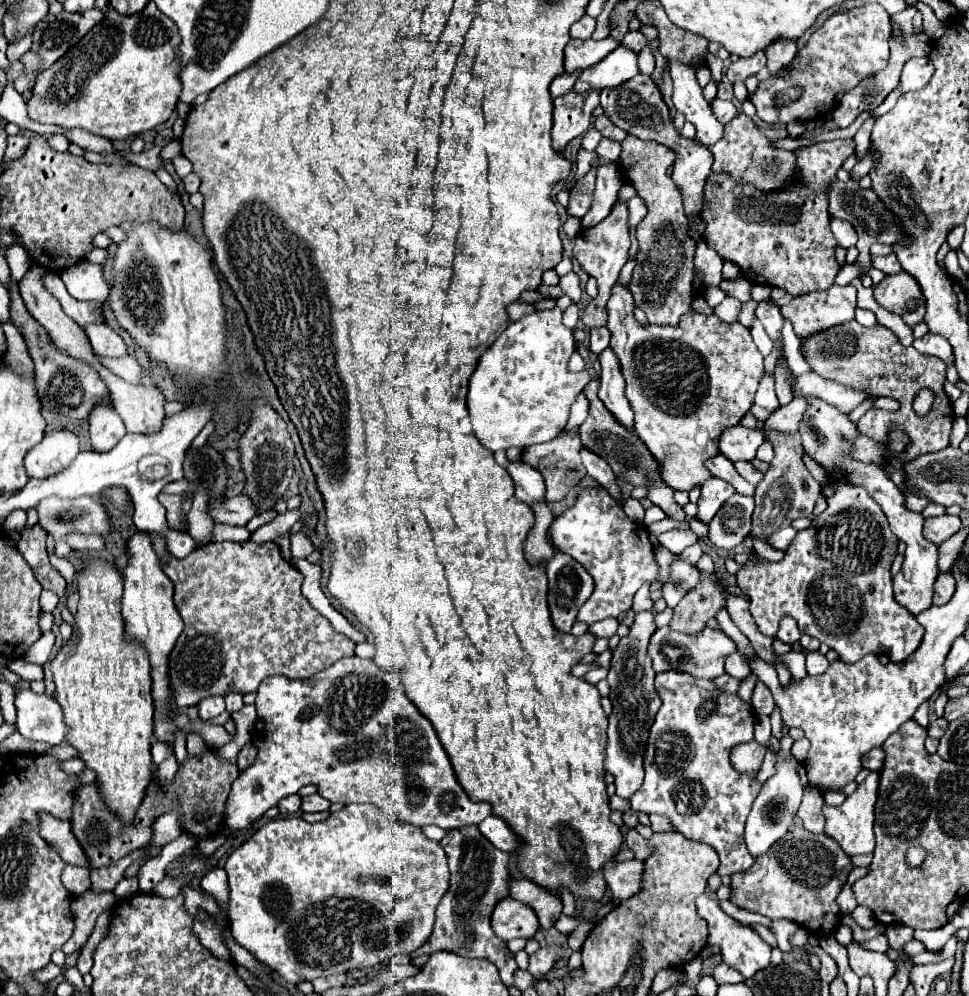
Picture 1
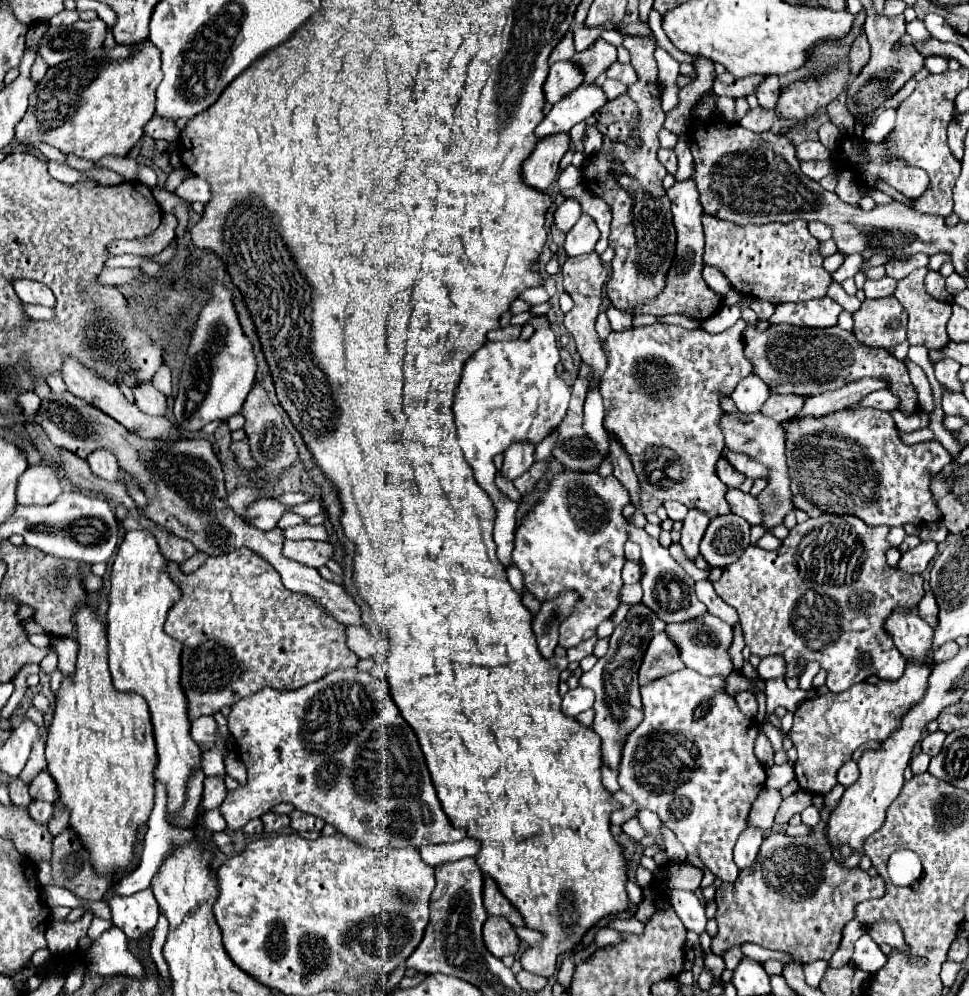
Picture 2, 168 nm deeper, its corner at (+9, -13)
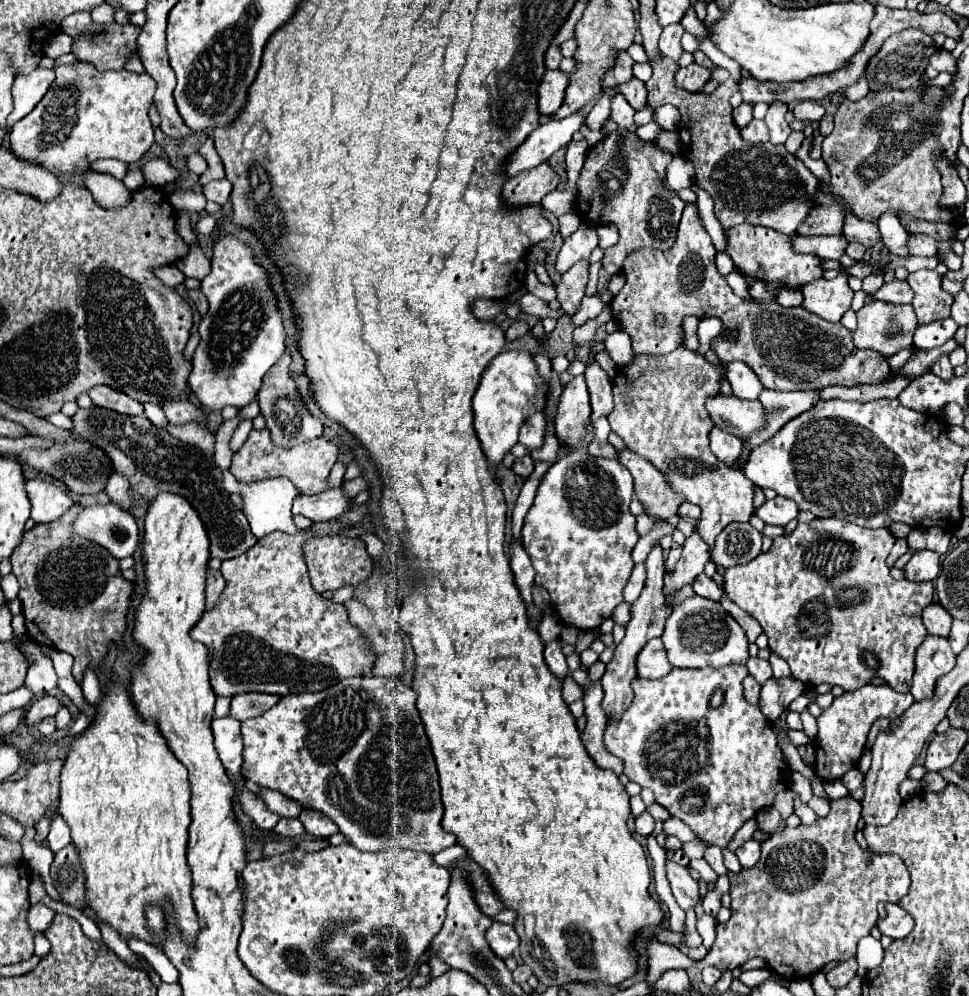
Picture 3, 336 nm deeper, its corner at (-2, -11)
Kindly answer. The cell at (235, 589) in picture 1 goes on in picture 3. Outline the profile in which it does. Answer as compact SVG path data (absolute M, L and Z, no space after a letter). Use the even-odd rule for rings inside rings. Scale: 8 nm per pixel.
M317 522L315 526L311 526L307 530L307 534L303 536L287 536L287 534L281 534L281 532L273 532L265 538L261 538L253 548L249 548L247 552L243 552L241 556L235 556L235 558L229 558L229 560L223 560L221 564L221 574L225 578L225 590L221 592L221 598L219 602L211 608L211 610L205 610L201 620L191 628L191 638L197 640L197 642L203 642L209 650L211 650L211 660L209 660L209 678L211 678L211 688L215 692L215 696L235 696L235 694L245 694L245 692L263 692L263 694L275 694L275 696L287 696L287 694L301 694L301 692L319 692L319 690L325 690L327 686L333 686L337 684L339 680L343 678L349 678L349 676L361 676L365 672L371 672L373 668L373 648L369 646L369 640L361 634L361 630L349 622L349 614L347 614L347 608L343 604L335 604L333 600L327 600L323 598L321 594L317 594L313 588L311 588L311 580L309 580L309 572L307 572L307 566L305 566L305 560L301 556L301 542L303 540L309 540L313 536L327 536L335 530L339 530L341 526L333 526L329 522Z

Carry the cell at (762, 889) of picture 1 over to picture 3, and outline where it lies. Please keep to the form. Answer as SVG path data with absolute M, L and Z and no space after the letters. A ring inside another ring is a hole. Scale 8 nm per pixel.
M851 794L839 798L839 800L831 800L831 812L825 818L819 818L813 826L799 826L799 828L785 828L779 834L773 834L769 840L763 842L761 848L761 860L757 862L757 866L753 868L743 868L739 874L729 874L731 880L731 918L727 924L717 924L717 938L713 948L709 950L709 954L701 961L695 961L694 965L698 970L702 971L706 966L717 966L719 970L725 968L737 968L739 964L745 964L749 958L761 956L767 960L769 968L777 974L781 974L787 980L799 980L799 978L807 978L809 974L815 974L819 970L823 970L825 964L829 964L831 960L849 960L855 956L857 952L857 942L859 938L867 936L869 930L875 926L877 922L877 904L879 902L899 902L907 890L909 890L909 872L905 868L905 864L901 862L901 858L897 856L889 856L889 854L871 854L865 852L857 842L855 842L855 832L857 832L857 822L861 816L861 802L857 798L853 798Z

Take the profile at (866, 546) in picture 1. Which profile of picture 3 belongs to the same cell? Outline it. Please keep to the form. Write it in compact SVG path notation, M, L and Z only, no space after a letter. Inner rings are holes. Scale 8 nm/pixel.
M815 518L807 524L799 524L791 534L787 536L779 536L773 540L773 546L767 552L761 552L757 558L753 558L747 564L741 566L733 566L725 570L725 594L729 596L729 600L733 600L739 608L743 608L747 614L751 614L761 626L763 632L769 636L769 648L781 656L793 676L797 680L801 680L805 686L815 688L821 682L829 682L829 684L837 684L843 690L857 690L865 684L869 684L875 676L883 678L893 690L897 692L909 692L911 686L911 678L913 678L913 650L921 644L921 638L925 638L925 628L923 628L923 620L921 620L921 612L927 604L933 602L933 582L911 582L911 580L895 580L889 574L889 566L885 564L893 544L895 544L895 536L889 528L877 528L877 530L869 530L869 528L861 528L857 524L851 522L843 522L837 518Z

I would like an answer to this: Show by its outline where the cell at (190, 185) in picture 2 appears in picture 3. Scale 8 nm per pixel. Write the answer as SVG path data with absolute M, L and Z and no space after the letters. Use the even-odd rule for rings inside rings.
M213 180L203 186L203 196L221 206L229 200L229 194L231 194L231 184L227 180Z

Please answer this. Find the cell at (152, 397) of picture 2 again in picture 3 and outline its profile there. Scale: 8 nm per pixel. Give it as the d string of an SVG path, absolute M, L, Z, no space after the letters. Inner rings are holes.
M167 400L163 404L163 412L171 424L187 424L187 422L203 422L203 412L191 404L189 400Z

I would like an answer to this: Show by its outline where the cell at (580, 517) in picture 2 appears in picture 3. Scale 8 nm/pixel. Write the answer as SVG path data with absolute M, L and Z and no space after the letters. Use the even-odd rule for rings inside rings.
M585 448L565 454L543 476L521 540L537 572L535 584L549 592L551 606L565 624L597 630L623 602L623 586L633 570L631 550L639 540L635 516L629 512L633 492L633 478L625 466L595 458Z

